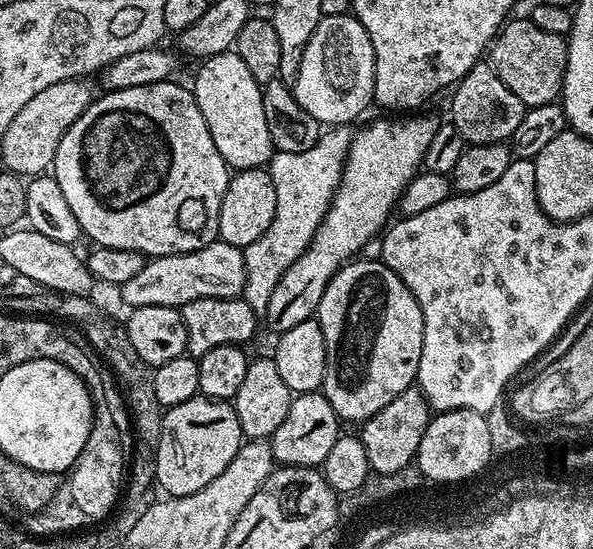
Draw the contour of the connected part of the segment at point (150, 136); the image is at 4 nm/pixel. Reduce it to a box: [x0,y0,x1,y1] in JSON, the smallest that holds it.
[51,80,231,258]

